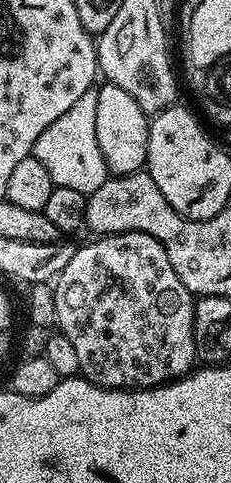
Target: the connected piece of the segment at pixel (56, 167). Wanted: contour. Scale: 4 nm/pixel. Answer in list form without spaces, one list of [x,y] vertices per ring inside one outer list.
[[[90,89],[65,112],[65,116],[57,116],[41,136],[37,136],[33,156],[45,164],[49,176],[56,186],[74,188],[75,191],[88,195],[97,192],[101,184],[109,176],[105,160],[101,156],[101,147],[97,144],[97,96]]]

